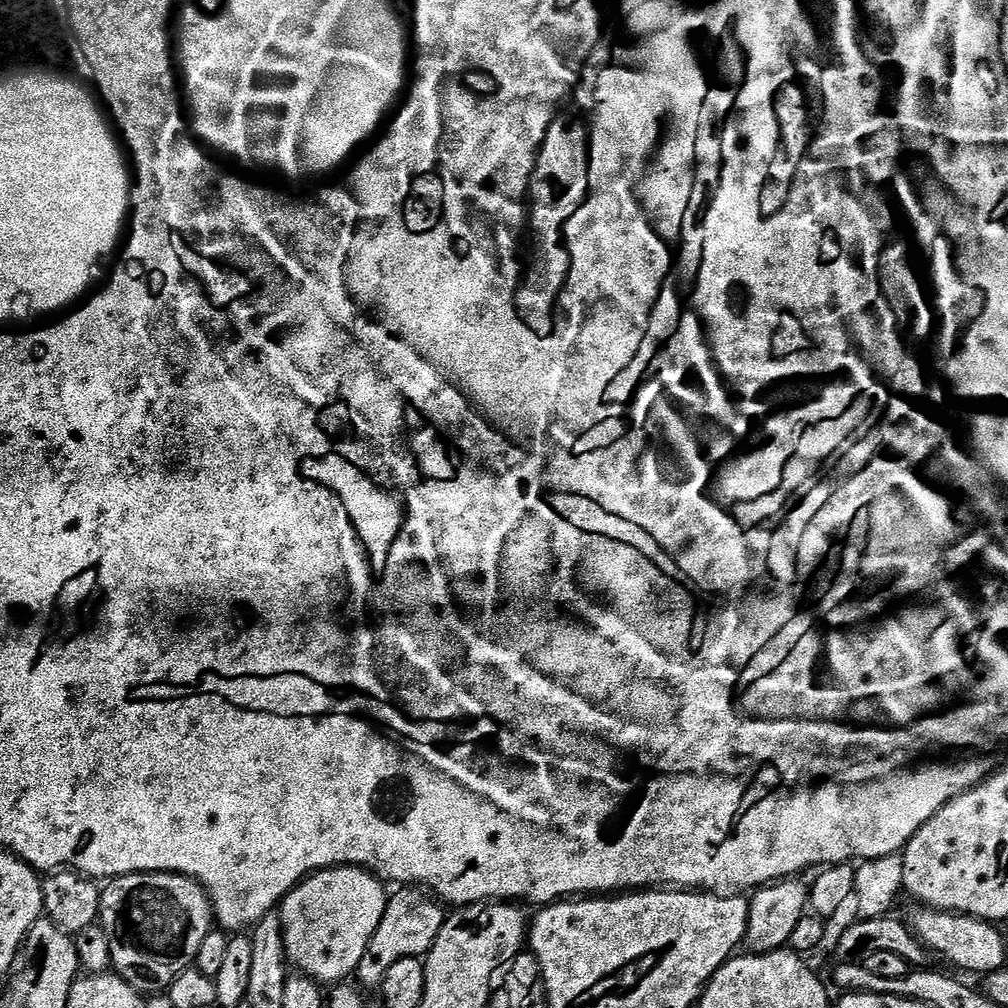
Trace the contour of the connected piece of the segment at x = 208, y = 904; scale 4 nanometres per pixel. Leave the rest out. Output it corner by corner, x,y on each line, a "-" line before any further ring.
131,872
125,876
109,879
103,885
100,893
100,920
103,927
108,929
110,950
112,951
112,968
115,975
121,976
127,984
134,986
136,991
141,994
156,994
170,987
178,978
178,974
182,974
188,968
195,965
198,949
202,947
206,934
213,931
214,909
211,900
208,899
207,892
204,890
204,885
199,884
197,880
192,880
188,876
179,876
177,872

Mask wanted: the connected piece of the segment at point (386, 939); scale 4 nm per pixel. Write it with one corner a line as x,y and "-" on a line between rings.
404,886
393,891
388,898
386,914
382,914
382,922
378,922
378,930
374,930
374,938
370,938
370,946
360,963
358,977
360,976
361,982
366,987
375,989
382,984
390,966
394,966
399,959
427,957
444,928
445,919
445,905
423,887

